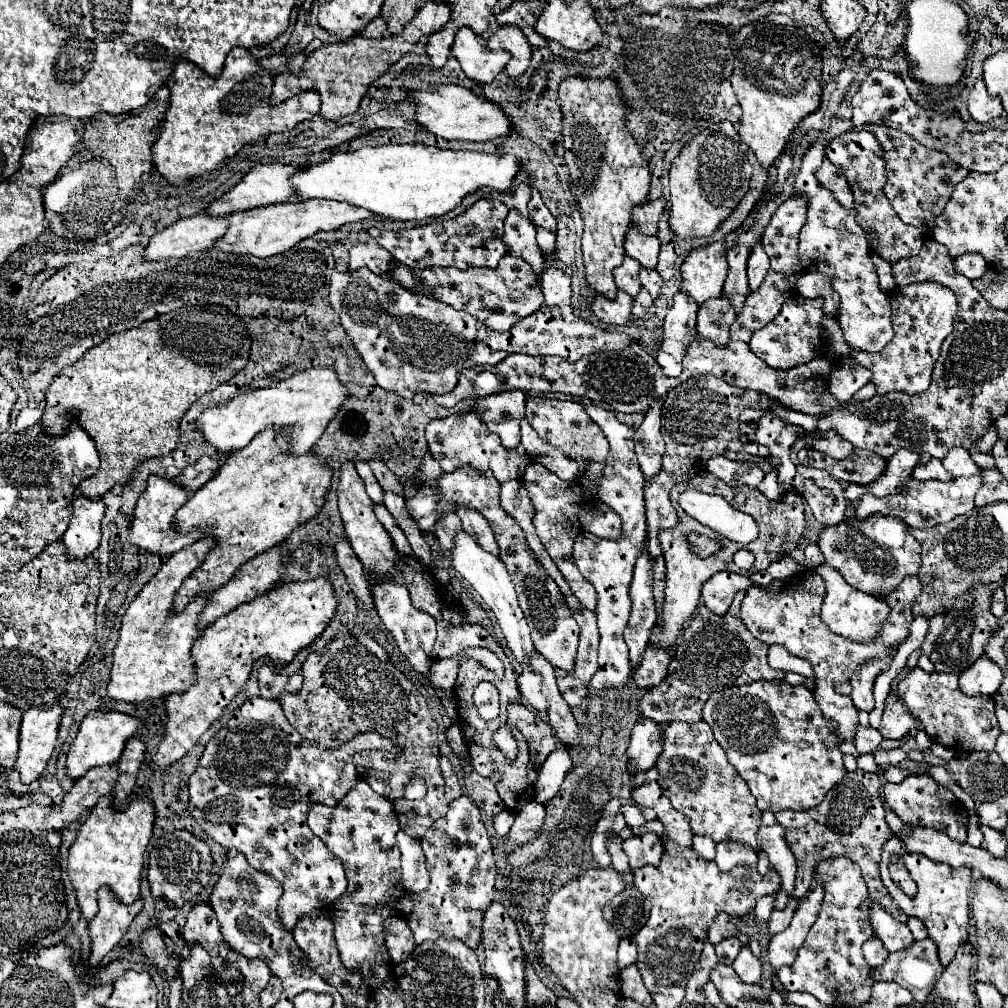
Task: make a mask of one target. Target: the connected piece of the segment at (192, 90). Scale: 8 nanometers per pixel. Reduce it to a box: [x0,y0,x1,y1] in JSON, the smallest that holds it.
[151,47,321,187]

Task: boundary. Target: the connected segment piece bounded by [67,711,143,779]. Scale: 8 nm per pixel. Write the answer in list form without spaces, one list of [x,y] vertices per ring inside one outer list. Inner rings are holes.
[[[91,711],[79,725],[77,737],[71,743],[71,749],[67,753],[67,775],[73,779],[79,779],[81,775],[85,775],[85,771],[99,767],[99,765],[109,765],[115,763],[121,753],[123,747],[127,743],[127,739],[143,725],[141,719],[137,717],[129,717],[125,713],[117,713],[117,711],[109,711],[109,713],[101,713],[101,711]]]

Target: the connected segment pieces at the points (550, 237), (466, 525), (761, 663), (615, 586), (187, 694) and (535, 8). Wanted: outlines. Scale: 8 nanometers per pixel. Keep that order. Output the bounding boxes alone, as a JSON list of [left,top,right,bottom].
[[535,227,555,257],[457,507,499,557],[639,591,785,723],[575,405,645,691],[153,577,339,767],[497,1,547,47]]

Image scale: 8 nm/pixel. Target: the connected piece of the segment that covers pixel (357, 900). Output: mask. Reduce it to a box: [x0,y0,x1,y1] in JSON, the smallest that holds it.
[309,781,407,991]

